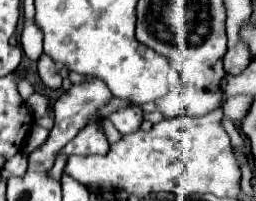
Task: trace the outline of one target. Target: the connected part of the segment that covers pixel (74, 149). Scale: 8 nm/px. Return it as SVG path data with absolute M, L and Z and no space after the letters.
M93 117L87 127L79 131L79 135L69 141L57 155L105 155L109 149L109 141L101 127L101 119Z

